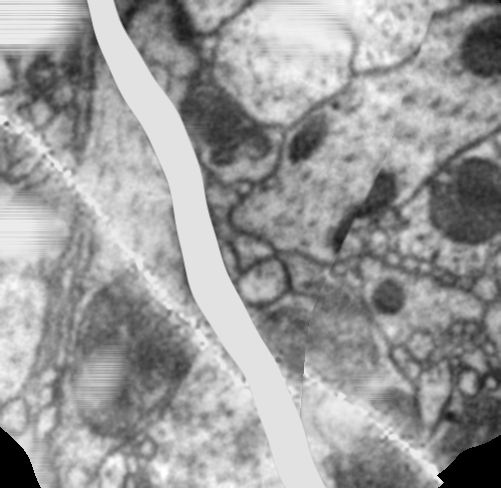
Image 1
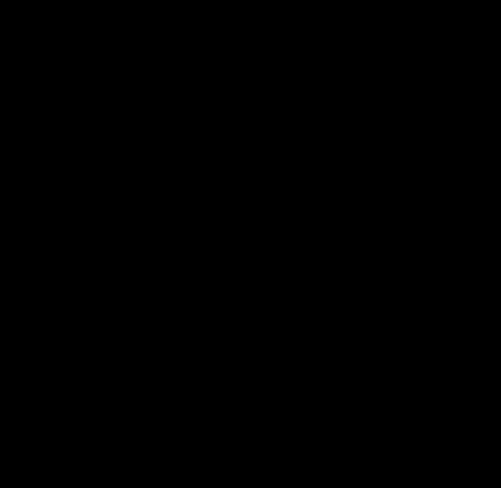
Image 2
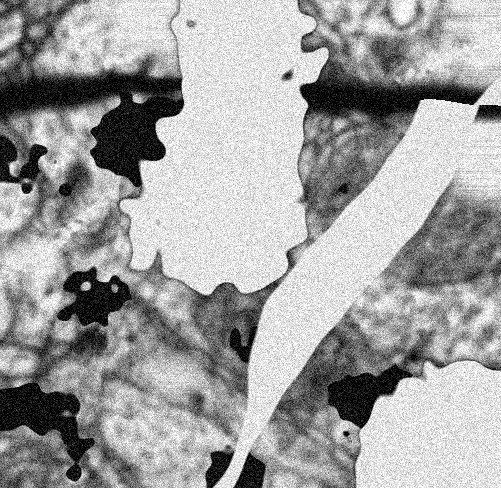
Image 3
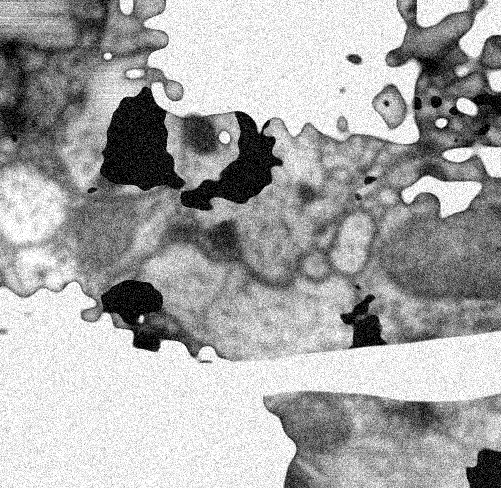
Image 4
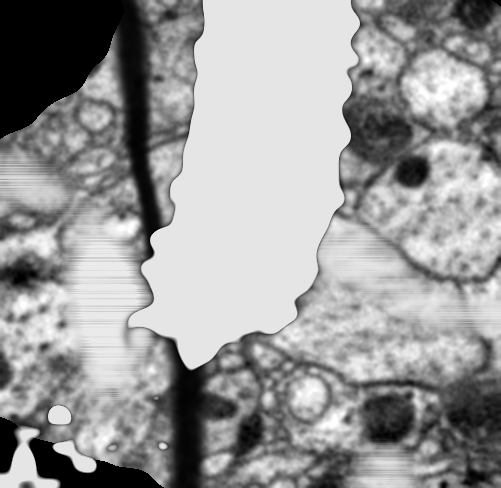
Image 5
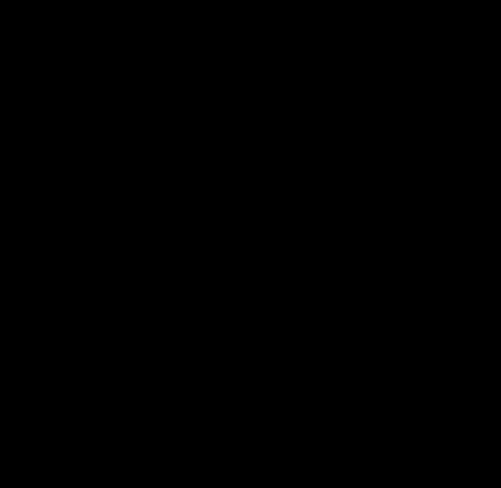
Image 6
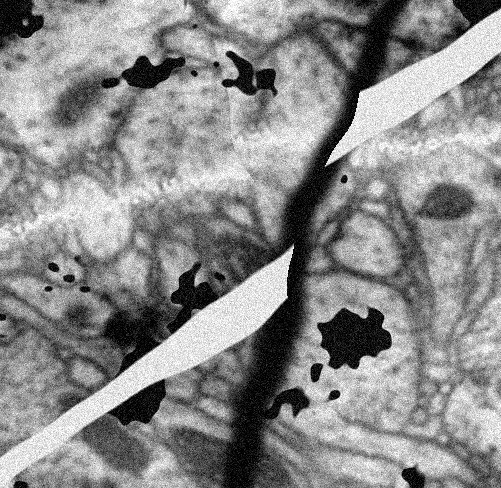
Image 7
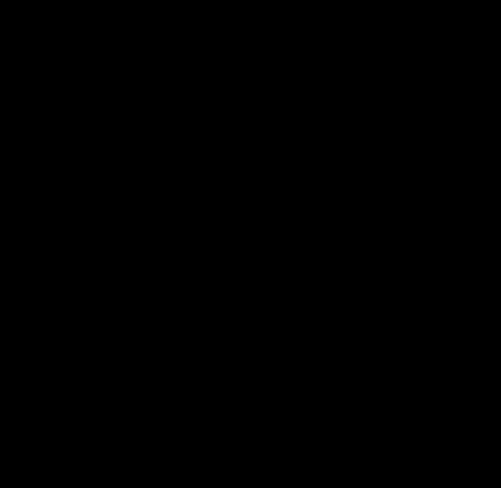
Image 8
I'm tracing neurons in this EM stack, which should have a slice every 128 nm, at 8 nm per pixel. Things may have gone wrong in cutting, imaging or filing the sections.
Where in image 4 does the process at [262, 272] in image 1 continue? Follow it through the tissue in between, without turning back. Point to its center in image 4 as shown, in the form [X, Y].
[348, 255]

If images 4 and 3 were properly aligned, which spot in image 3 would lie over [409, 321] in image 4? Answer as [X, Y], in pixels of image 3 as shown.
[404, 305]

